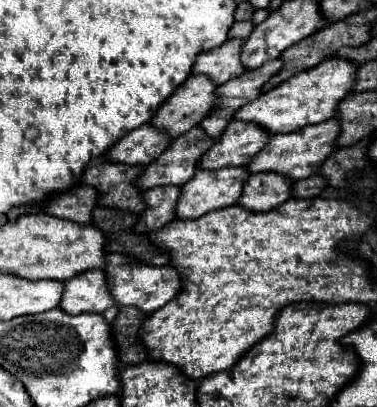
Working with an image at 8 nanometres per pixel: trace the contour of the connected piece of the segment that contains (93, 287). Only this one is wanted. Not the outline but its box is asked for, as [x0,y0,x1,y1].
[59,269,115,315]

